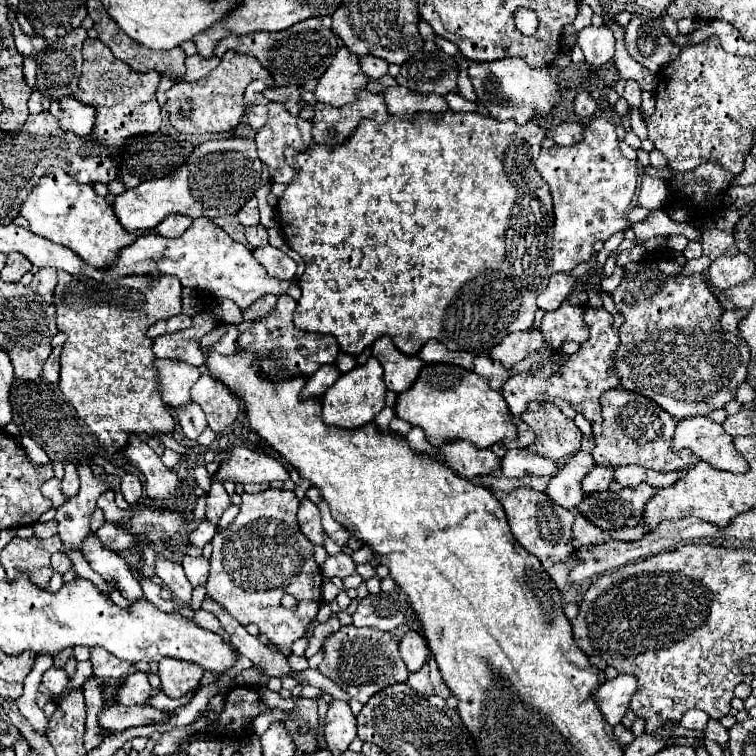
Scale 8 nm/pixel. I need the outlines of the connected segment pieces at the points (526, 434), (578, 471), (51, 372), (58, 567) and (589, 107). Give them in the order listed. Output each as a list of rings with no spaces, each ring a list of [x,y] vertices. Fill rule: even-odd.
[[[511,416],[513,424],[517,426],[517,438],[515,440],[507,440],[503,442],[507,448],[527,448],[533,440],[535,440],[535,434],[533,430],[519,418],[519,416]]]
[[[577,452],[575,456],[571,456],[569,462],[557,472],[557,476],[551,478],[547,488],[549,498],[567,510],[573,510],[583,500],[581,480],[593,468],[593,464],[593,456],[585,452]]]
[[[61,346],[53,348],[51,356],[47,358],[47,362],[45,362],[45,366],[43,366],[43,374],[41,374],[41,376],[43,376],[47,382],[57,382],[57,380],[59,380],[59,356],[61,356]]]
[[[57,552],[57,554],[53,554],[53,556],[51,556],[51,566],[53,566],[53,570],[55,570],[55,572],[59,572],[59,574],[65,574],[67,570],[71,570],[71,568],[73,568],[73,564],[71,564],[69,556],[67,556],[67,554],[63,554],[63,552]]]
[[[581,92],[577,98],[575,98],[575,114],[583,120],[589,120],[593,118],[597,110],[597,102],[593,100],[593,96],[589,92]]]

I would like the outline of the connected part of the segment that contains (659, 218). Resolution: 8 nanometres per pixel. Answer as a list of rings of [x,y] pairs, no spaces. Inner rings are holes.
[[[653,210],[649,218],[637,222],[637,224],[633,226],[633,232],[635,232],[637,242],[643,244],[645,240],[655,238],[655,236],[683,234],[683,224],[673,222],[673,220],[667,216],[667,212],[663,212],[663,210]]]

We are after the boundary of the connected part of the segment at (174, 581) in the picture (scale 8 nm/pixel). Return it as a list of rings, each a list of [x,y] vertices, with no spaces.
[[[157,554],[155,556],[155,574],[165,582],[165,586],[185,604],[191,602],[191,584],[183,572],[183,566],[179,562],[167,560],[165,556]]]

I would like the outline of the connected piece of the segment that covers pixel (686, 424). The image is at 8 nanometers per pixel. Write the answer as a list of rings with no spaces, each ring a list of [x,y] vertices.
[[[707,416],[683,418],[677,424],[673,438],[673,452],[689,448],[695,458],[707,462],[717,470],[747,472],[747,460],[737,452],[733,438],[723,430],[721,424]]]

